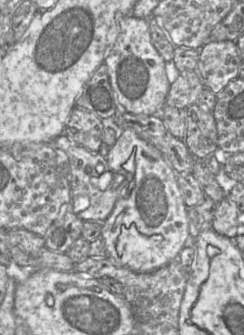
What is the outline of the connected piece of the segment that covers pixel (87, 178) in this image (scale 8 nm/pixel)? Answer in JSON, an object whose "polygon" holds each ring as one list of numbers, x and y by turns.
{"polygon":[[65,134,45,144,64,151,68,156,73,213,83,221,105,221,111,214,118,199,114,190,114,173,109,168,106,159,98,152,91,152,85,147,74,143]]}

